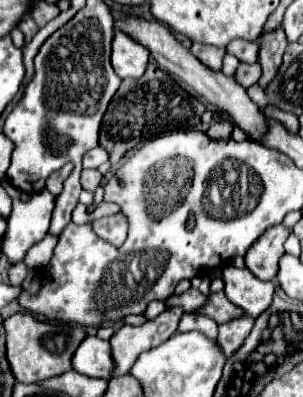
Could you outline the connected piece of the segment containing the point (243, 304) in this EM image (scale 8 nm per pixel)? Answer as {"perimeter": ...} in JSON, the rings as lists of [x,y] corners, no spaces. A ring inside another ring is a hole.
{"perimeter":[[[223,268],[223,282],[225,282],[225,296],[239,306],[251,318],[259,318],[263,310],[267,310],[273,302],[275,284],[259,280],[247,268]]]}

